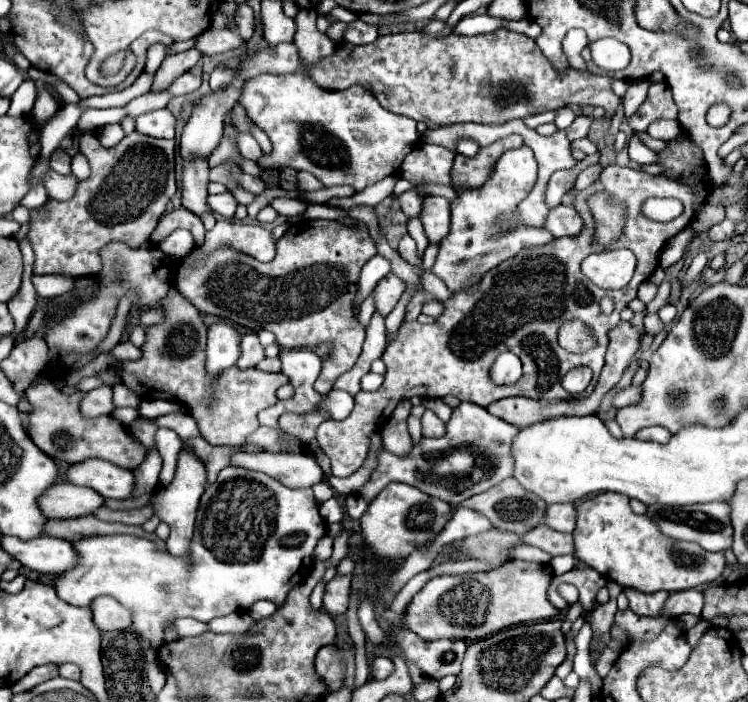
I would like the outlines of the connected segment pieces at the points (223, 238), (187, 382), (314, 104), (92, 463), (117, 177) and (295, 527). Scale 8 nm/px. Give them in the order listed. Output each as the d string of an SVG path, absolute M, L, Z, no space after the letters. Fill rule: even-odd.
M230 219L216 221L214 229L206 231L202 251L214 251L220 245L234 245L234 249L252 255L258 261L272 261L276 255L276 241L268 229Z
M174 287L170 289L168 297L162 301L164 303L164 313L166 319L162 325L156 327L148 327L146 331L146 343L142 345L144 357L138 361L118 361L114 359L110 353L100 353L96 359L92 359L90 363L86 363L82 369L72 371L66 379L68 387L76 387L80 383L80 379L84 377L92 377L92 375L100 375L102 371L112 371L114 375L118 375L118 379L132 391L136 393L142 401L152 401L152 399L166 399L166 401L176 401L182 403L184 407L190 407L190 415L196 419L196 425L200 429L202 439L206 439L210 445L230 445L230 447L240 447L246 437L258 427L258 413L266 407L272 407L278 399L276 399L276 389L284 383L288 383L286 375L282 373L264 373L260 369L240 369L240 367L232 367L222 371L216 377L210 377L206 371L206 355L204 355L204 347L206 347L206 325L200 319L200 311L194 309L194 305L184 299Z
M308 71L252 77L240 89L238 103L272 141L274 151L268 157L272 165L268 167L288 165L296 171L308 171L326 187L350 185L362 191L394 175L418 143L416 121L382 109L366 87L326 91L312 81Z
M86 459L70 465L66 471L66 481L90 487L102 497L112 499L128 499L134 489L134 475L130 469L122 469L102 459Z
M136 131L126 135L118 145L106 149L100 141L86 133L80 137L80 153L86 155L92 175L76 185L76 193L68 201L48 201L50 215L46 219L36 219L30 225L28 237L36 253L34 273L66 273L72 277L94 277L102 269L98 251L110 241L124 241L132 247L140 247L150 239L160 215L166 211L170 197L176 193L174 179L174 141L168 139L148 139Z
M226 467L220 471L216 483L208 485L202 499L200 499L200 507L198 507L198 517L196 517L196 529L194 529L194 541L190 545L190 563L186 563L184 559L174 559L170 553L166 551L160 551L158 545L150 539L142 539L142 537L132 537L132 535L92 535L92 537L80 537L78 541L72 541L72 547L76 551L76 563L74 567L70 567L68 571L60 573L54 577L54 589L58 593L60 599L64 599L66 603L70 605L78 605L78 607L90 607L90 603L100 597L100 595L110 595L110 597L116 597L124 607L128 607L132 611L132 623L134 623L134 629L146 637L148 641L160 641L162 639L162 633L164 633L164 625L174 621L176 617L192 617L192 619L198 619L198 621L210 621L214 617L220 617L220 615L228 615L228 613L236 613L236 611L246 611L254 601L258 599L268 599L272 601L274 605L282 607L284 601L286 601L286 595L288 591L296 585L296 583L302 583L302 579L310 573L312 569L312 551L318 543L318 539L326 533L326 523L324 519L320 517L320 505L316 503L314 499L314 493L310 487L304 487L304 489L290 489L282 483L278 483L276 479L264 475L264 473L258 473L258 471L246 471L246 469L240 469L240 467Z

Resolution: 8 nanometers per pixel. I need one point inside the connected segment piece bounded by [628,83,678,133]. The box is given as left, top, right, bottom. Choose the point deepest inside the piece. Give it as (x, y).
(659, 104)

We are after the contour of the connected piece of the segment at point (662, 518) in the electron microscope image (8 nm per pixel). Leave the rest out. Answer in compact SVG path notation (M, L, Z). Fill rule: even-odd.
M704 503L704 505L678 505L678 507L666 507L666 505L650 505L648 517L654 519L662 535L678 541L692 541L698 543L706 551L724 551L732 543L732 527L728 519L728 505L726 503Z

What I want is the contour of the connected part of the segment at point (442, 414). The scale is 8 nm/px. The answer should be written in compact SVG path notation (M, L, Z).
M426 399L424 405L426 405L426 409L434 409L434 413L442 421L448 421L452 415L452 409L442 399Z

